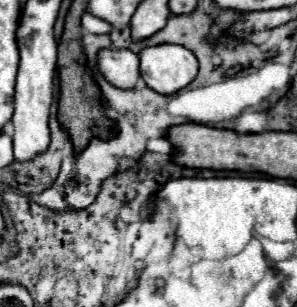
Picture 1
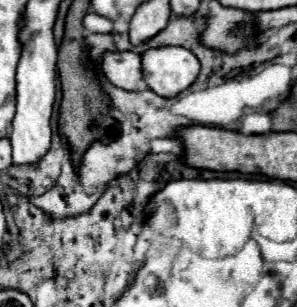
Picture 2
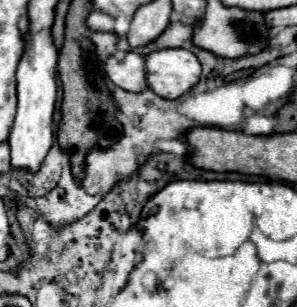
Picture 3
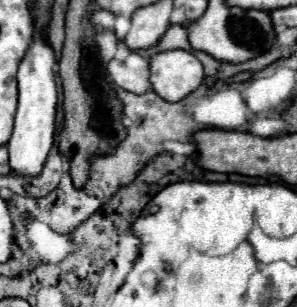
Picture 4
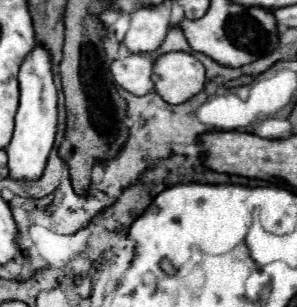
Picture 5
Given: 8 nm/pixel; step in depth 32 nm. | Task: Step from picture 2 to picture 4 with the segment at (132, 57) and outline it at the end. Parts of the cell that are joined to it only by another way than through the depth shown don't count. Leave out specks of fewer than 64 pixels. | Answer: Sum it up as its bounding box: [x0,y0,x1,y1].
[108,52,152,94]

